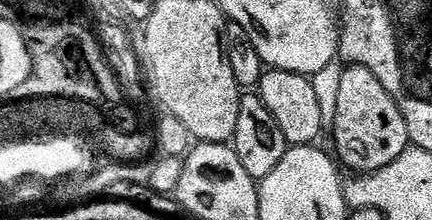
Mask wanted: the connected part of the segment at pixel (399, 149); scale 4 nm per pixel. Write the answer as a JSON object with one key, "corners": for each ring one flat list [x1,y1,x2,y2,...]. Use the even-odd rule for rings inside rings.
{"corners":[[346,65,343,69,343,80,339,84,339,104,335,106,333,126,333,146,337,149,336,157,346,171,358,175,374,174,376,170,387,168,395,160,410,149,407,120,403,120,403,112,399,104,379,84,375,72,371,68]]}

